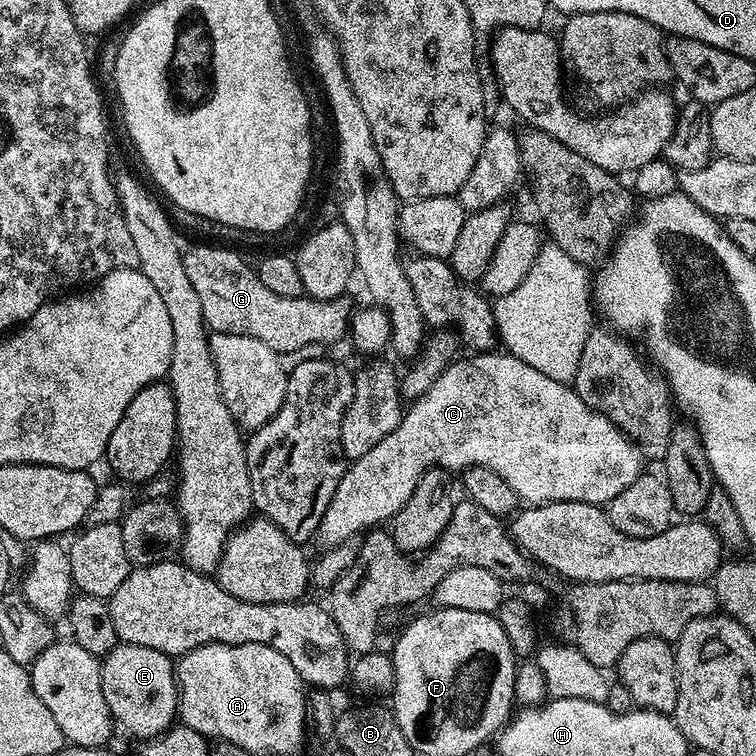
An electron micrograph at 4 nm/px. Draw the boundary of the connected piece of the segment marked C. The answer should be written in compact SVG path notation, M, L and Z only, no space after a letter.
M500 350L481 351L479 354L468 354L465 360L463 358L453 360L448 369L434 382L434 386L430 386L430 390L426 390L426 394L422 394L417 400L411 401L407 405L406 411L401 415L395 430L386 434L386 438L382 438L382 442L378 442L378 446L374 446L374 450L362 454L362 458L351 461L345 467L342 478L334 490L334 498L330 498L330 506L326 506L326 514L322 514L318 540L321 540L324 546L343 545L348 542L344 540L350 539L351 536L358 535L357 537L359 537L365 530L372 530L383 525L380 524L383 520L385 522L391 521L406 506L406 502L414 494L419 480L431 468L445 469L449 473L456 474L467 468L488 467L495 474L504 478L516 491L519 499L528 506L562 502L563 500L606 506L611 500L618 498L618 494L622 494L622 490L626 490L626 486L630 486L630 482L634 482L642 475L645 471L644 463L646 463L644 453L617 424L610 422L610 418L606 418L602 413L588 408L586 402L582 402L582 398L578 398L575 387L548 378L541 371L534 370L533 366L528 366L526 362L520 361L516 356L498 351Z

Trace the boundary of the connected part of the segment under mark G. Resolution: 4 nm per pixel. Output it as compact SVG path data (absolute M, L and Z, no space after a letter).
M200 244L183 253L186 274L190 283L198 293L198 302L202 302L204 323L212 332L233 332L250 338L258 338L258 342L266 342L270 350L283 354L290 350L302 350L302 346L319 344L336 344L349 335L349 323L354 313L354 306L348 298L338 300L314 300L311 296L298 298L282 298L282 294L273 294L267 286L262 286L255 267L247 264L236 252L228 248L211 248L208 244Z

